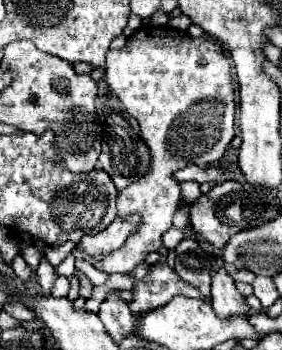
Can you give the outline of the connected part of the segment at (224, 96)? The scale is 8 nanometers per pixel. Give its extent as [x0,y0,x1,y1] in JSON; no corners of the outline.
[76,26,234,274]

